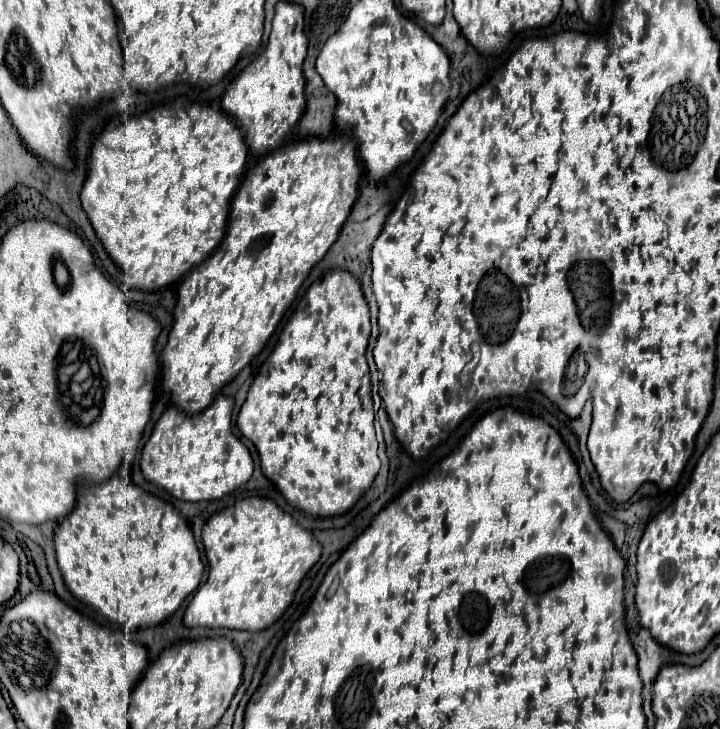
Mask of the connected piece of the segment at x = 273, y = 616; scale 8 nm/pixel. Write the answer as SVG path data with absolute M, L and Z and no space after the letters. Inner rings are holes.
M246 497L232 507L218 511L206 521L202 531L202 543L210 569L206 583L196 591L186 609L186 627L228 627L260 631L272 625L290 605L302 577L318 561L322 551L320 543L310 531L302 529L286 511L282 511L272 499L266 497Z

